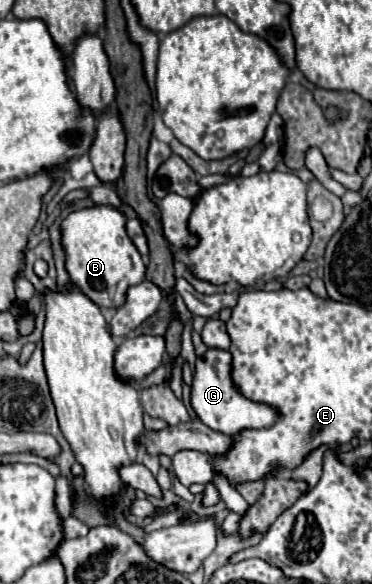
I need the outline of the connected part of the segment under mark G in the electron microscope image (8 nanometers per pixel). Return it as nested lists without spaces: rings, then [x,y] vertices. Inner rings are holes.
[[[208,349],[202,357],[196,359],[196,373],[192,381],[192,399],[190,399],[196,415],[212,431],[218,431],[224,435],[236,435],[244,429],[272,427],[280,419],[280,413],[272,405],[246,399],[234,387],[230,379],[230,359],[232,355],[224,349]]]

